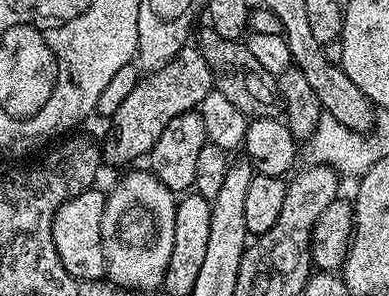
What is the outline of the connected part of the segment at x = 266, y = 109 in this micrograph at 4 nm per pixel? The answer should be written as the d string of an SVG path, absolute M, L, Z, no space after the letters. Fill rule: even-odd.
M209 27L201 29L199 28L196 33L196 48L202 52L212 71L214 88L228 95L229 101L236 103L236 107L240 107L240 111L244 111L251 118L278 117L283 103L279 97L275 74L264 71L264 67L256 63L252 51L248 51L248 47L242 41L220 39L220 35L216 35L214 29Z

